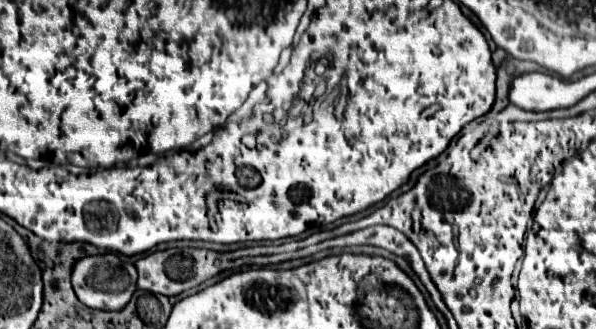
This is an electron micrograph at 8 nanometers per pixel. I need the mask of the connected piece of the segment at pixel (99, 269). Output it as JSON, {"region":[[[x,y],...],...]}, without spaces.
{"region":[[[97,254],[97,256],[85,256],[79,262],[75,262],[71,272],[71,284],[77,294],[77,298],[97,310],[121,310],[133,296],[137,288],[137,270],[131,262],[123,262],[117,254]]]}

